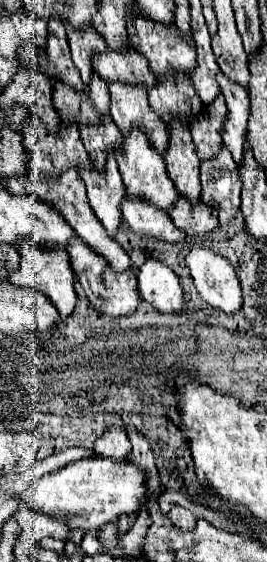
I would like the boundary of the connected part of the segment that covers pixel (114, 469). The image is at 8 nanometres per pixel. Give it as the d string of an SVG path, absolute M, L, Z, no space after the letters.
M92 457L66 465L58 473L44 475L20 497L20 501L26 501L38 511L46 511L46 515L60 519L70 529L80 527L84 531L98 531L120 515L132 515L140 509L148 493L146 479L148 473L128 459L114 461L110 457Z

